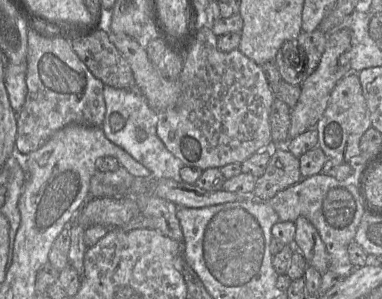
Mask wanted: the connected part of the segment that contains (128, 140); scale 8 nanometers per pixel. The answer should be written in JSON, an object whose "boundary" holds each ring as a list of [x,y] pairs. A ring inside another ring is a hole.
{"boundary":[[[104,85],[103,94],[106,113],[101,128],[106,138],[146,167],[153,177],[169,178],[177,182],[182,181],[179,172],[184,164],[166,148],[158,137],[158,114],[150,108],[143,94],[137,89],[117,89],[108,85]],[[113,113],[118,113],[125,119],[124,128],[117,132],[114,132],[110,125],[110,117]]]}

